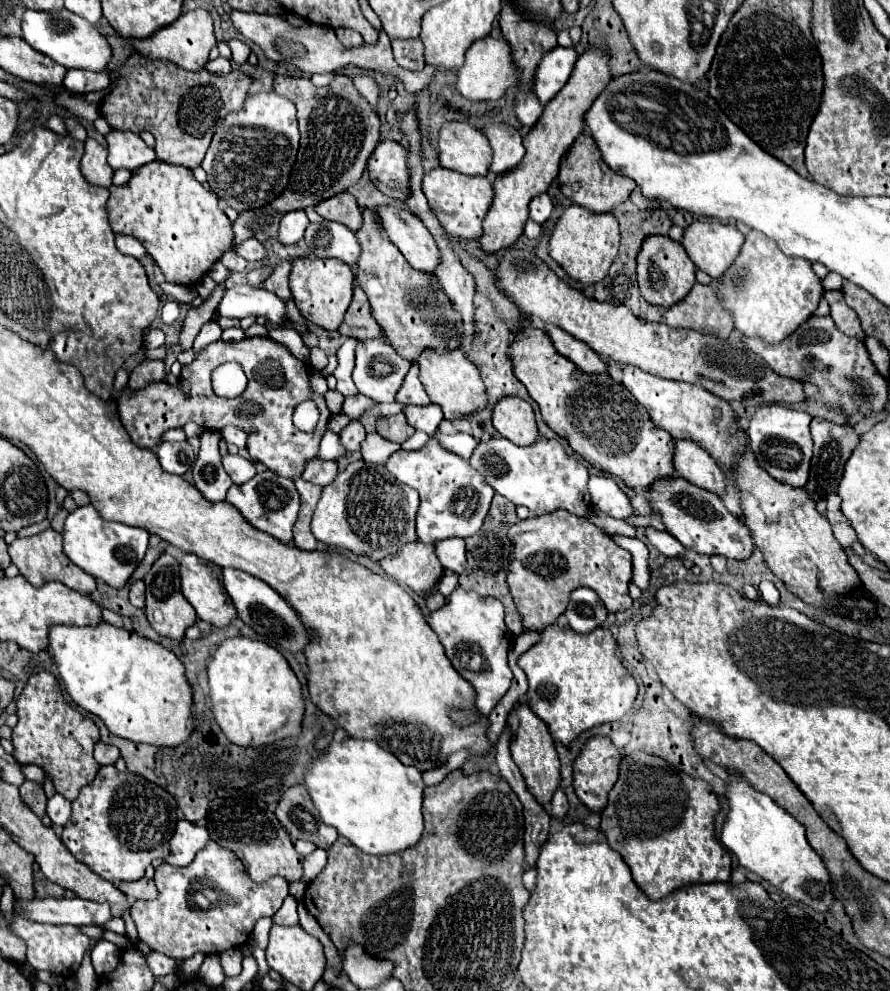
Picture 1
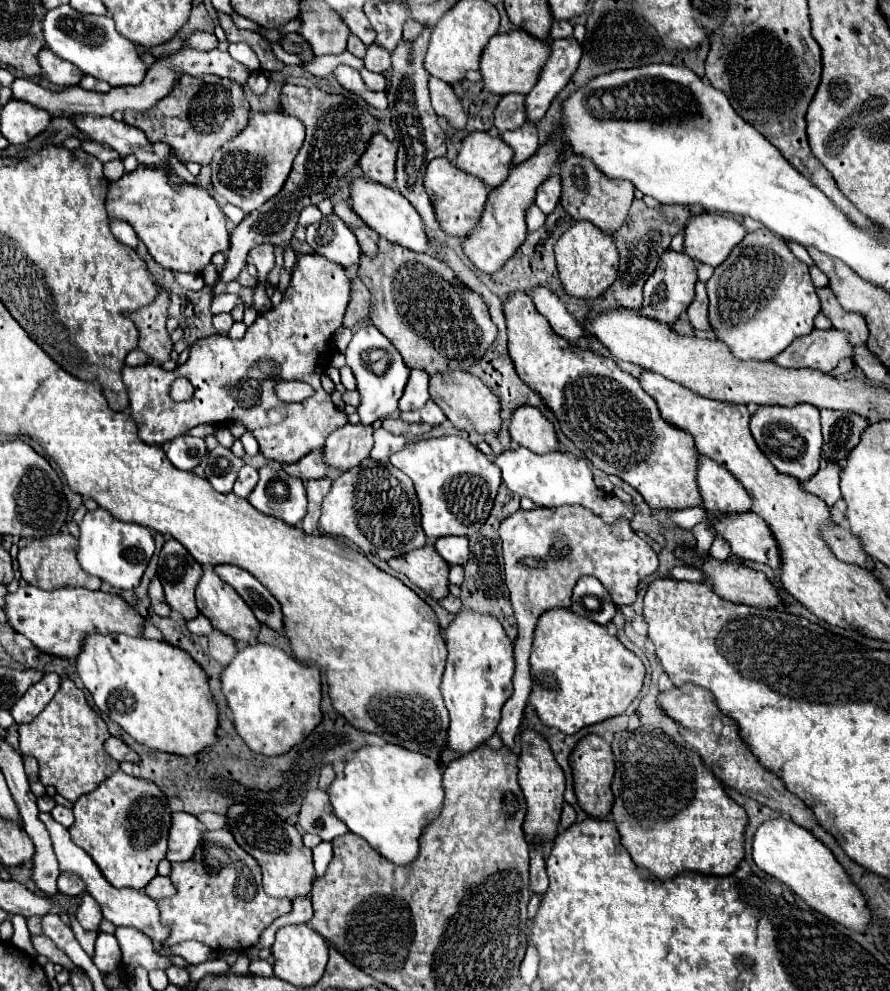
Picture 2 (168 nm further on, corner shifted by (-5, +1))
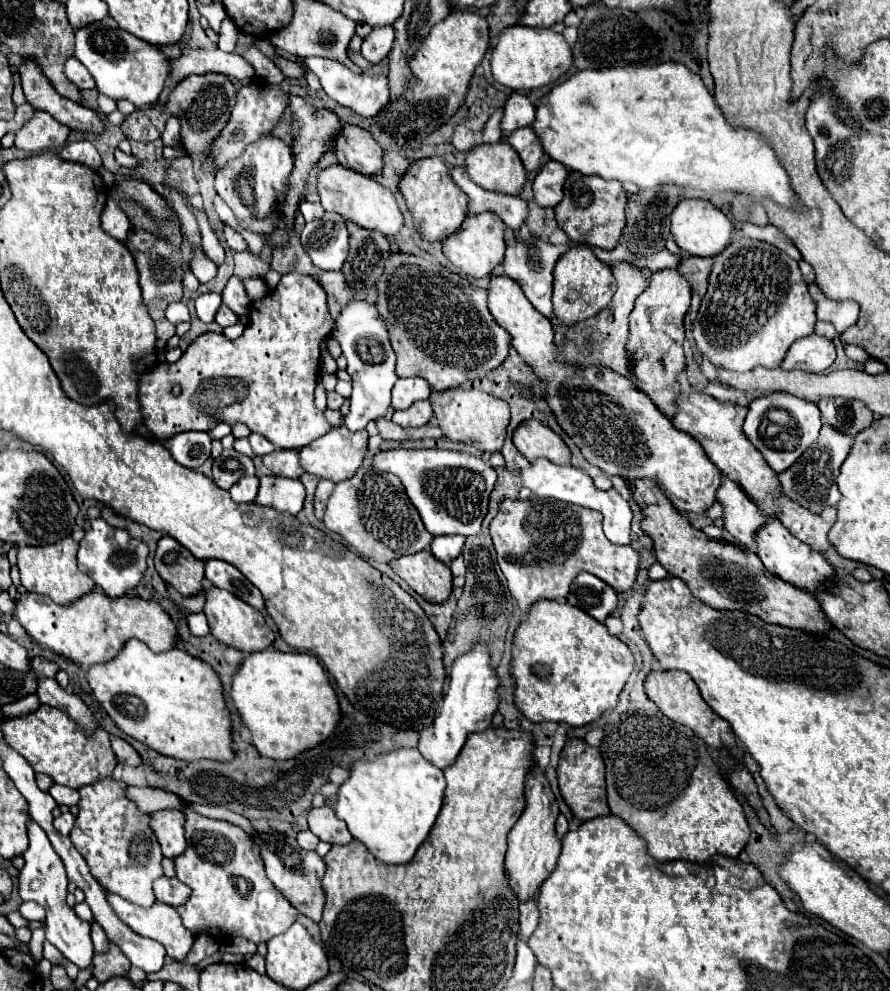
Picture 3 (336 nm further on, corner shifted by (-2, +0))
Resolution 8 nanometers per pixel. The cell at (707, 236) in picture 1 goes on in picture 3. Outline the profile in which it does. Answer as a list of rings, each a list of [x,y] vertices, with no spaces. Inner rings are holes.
[[[684,199],[678,203],[678,207],[672,213],[674,241],[688,255],[708,257],[708,259],[720,255],[726,249],[726,245],[730,243],[732,233],[734,233],[734,227],[730,223],[730,219],[720,209],[716,209],[710,201],[704,201],[704,199]]]

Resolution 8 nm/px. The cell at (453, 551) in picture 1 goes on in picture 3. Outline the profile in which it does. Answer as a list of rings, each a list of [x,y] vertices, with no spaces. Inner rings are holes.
[[[454,535],[454,537],[434,537],[432,545],[430,545],[434,557],[438,561],[446,563],[446,565],[450,565],[460,555],[462,547],[464,547],[464,537],[458,537],[458,535]]]

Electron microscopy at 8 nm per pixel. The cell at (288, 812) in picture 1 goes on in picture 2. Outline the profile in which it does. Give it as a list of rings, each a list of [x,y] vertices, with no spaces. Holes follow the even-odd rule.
[[[311,790],[307,792],[301,812],[299,812],[299,826],[305,832],[317,834],[323,840],[333,840],[337,836],[343,836],[345,832],[349,832],[349,828],[345,826],[345,822],[337,820],[329,796],[323,790]]]

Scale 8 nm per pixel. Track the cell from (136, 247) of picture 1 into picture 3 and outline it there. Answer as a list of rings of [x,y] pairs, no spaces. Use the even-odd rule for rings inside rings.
[[[108,201],[102,213],[102,229],[112,235],[118,241],[126,241],[128,233],[130,233],[130,221],[126,217],[126,213],[114,205],[114,201]]]

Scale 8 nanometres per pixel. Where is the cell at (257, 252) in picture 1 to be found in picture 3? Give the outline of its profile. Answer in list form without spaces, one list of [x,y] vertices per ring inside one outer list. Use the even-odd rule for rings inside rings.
[[[224,227],[224,235],[226,235],[226,243],[228,243],[234,251],[246,251],[246,249],[248,249],[246,241],[244,241],[236,231],[232,231],[230,227]]]

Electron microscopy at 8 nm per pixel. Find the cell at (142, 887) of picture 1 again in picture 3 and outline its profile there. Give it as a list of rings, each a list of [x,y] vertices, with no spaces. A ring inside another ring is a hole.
[[[160,877],[154,881],[154,895],[156,901],[178,907],[182,903],[186,903],[186,899],[190,897],[190,889],[186,885],[182,885],[178,879],[168,879],[168,877]]]

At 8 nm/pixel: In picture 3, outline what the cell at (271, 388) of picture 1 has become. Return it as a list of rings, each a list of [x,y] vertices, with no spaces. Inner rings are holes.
[[[286,273],[270,295],[252,301],[248,325],[236,341],[224,339],[222,333],[204,333],[190,343],[182,359],[176,363],[160,363],[152,371],[140,375],[138,403],[142,409],[144,427],[154,439],[164,441],[184,431],[208,431],[220,421],[226,421],[228,425],[240,421],[248,425],[252,433],[266,437],[276,449],[300,451],[314,439],[334,429],[326,421],[324,413],[314,405],[314,389],[320,371],[320,343],[330,337],[332,329],[334,319],[328,311],[328,293],[320,281],[310,273]],[[174,385],[182,387],[178,397],[172,395]]]

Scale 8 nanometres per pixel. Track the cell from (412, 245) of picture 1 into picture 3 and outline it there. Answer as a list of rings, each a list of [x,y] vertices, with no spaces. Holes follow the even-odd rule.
[[[332,165],[318,175],[318,193],[320,193],[320,203],[326,211],[340,213],[348,221],[364,229],[380,231],[390,239],[394,239],[402,231],[402,211],[394,195],[384,185],[366,175],[354,173],[352,169],[346,169],[342,165]]]

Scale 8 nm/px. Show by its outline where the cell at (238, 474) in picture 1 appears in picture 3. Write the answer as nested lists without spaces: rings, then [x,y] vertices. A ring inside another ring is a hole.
[[[242,477],[238,483],[230,487],[230,495],[236,503],[250,503],[254,501],[258,491],[258,477]]]

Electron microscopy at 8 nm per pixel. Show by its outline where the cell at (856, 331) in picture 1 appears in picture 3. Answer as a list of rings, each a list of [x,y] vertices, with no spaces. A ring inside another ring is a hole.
[[[814,283],[808,285],[808,291],[810,291],[812,299],[818,305],[818,309],[816,309],[818,319],[830,321],[836,327],[838,335],[844,333],[848,327],[852,327],[858,321],[858,303],[852,303],[852,301],[832,301]]]

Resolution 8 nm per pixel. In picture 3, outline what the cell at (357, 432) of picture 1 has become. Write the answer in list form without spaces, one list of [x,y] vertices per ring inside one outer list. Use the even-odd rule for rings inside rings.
[[[340,425],[332,429],[330,433],[326,433],[326,437],[320,437],[318,441],[312,441],[310,445],[306,445],[306,449],[300,449],[300,457],[302,457],[302,467],[306,469],[306,473],[338,483],[338,481],[350,479],[356,473],[356,469],[364,461],[366,451],[368,451],[368,433],[350,431],[344,425]]]

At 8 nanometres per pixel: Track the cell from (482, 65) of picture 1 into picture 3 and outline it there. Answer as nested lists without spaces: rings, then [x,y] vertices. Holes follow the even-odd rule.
[[[512,25],[500,31],[492,47],[492,77],[496,83],[510,87],[514,91],[530,91],[542,85],[556,83],[572,65],[572,49],[566,45],[560,33],[552,29],[538,29],[526,25]]]

